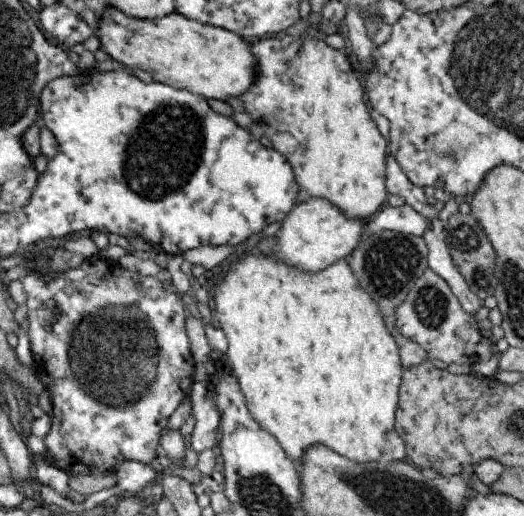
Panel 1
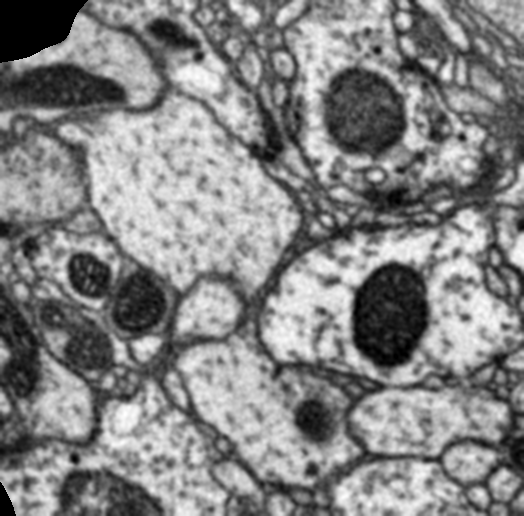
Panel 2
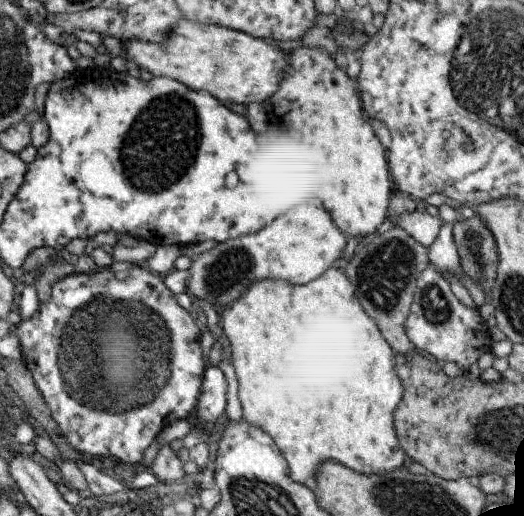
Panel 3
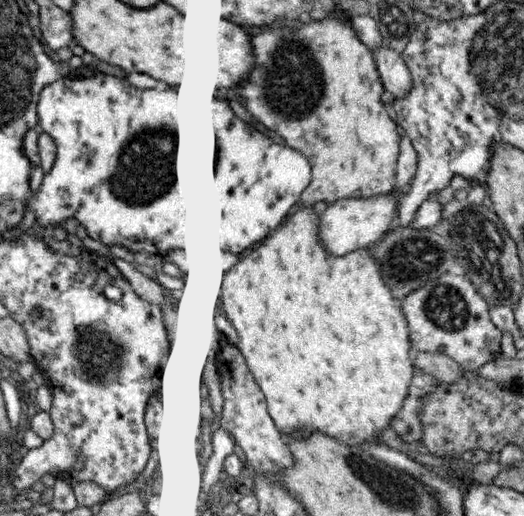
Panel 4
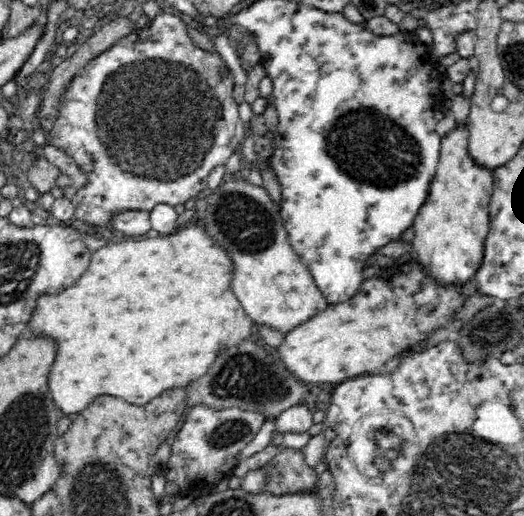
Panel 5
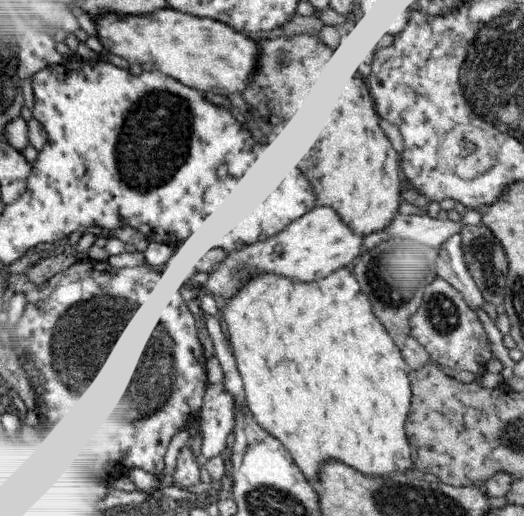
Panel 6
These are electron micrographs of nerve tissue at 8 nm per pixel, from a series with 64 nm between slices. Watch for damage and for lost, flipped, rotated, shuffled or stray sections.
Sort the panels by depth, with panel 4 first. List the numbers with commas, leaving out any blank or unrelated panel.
4, 2, 1, 6, 3, 5

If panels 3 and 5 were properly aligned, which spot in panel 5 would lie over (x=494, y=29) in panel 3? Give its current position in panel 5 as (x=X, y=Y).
(x=505, y=475)

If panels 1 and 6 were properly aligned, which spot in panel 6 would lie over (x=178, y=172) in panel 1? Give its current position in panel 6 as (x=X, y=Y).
(x=170, y=166)

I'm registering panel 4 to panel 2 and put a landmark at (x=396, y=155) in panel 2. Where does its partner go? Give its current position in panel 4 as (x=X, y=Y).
(x=83, y=302)

